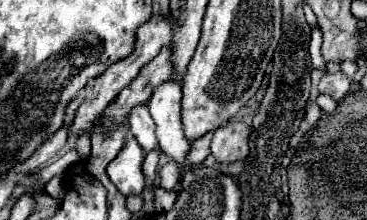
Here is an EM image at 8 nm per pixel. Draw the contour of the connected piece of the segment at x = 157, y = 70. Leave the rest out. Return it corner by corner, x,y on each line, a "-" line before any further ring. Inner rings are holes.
163,47
159,51
159,55
155,59
151,59
151,63
147,63
147,67
143,67
143,71
139,71
139,75
117,95
117,99
105,109
107,115
111,115
115,121
125,121
125,117
129,115
129,111
139,105
139,103
147,103
153,89
163,83
165,79
171,77
171,71
175,71
175,67
171,67
171,47

